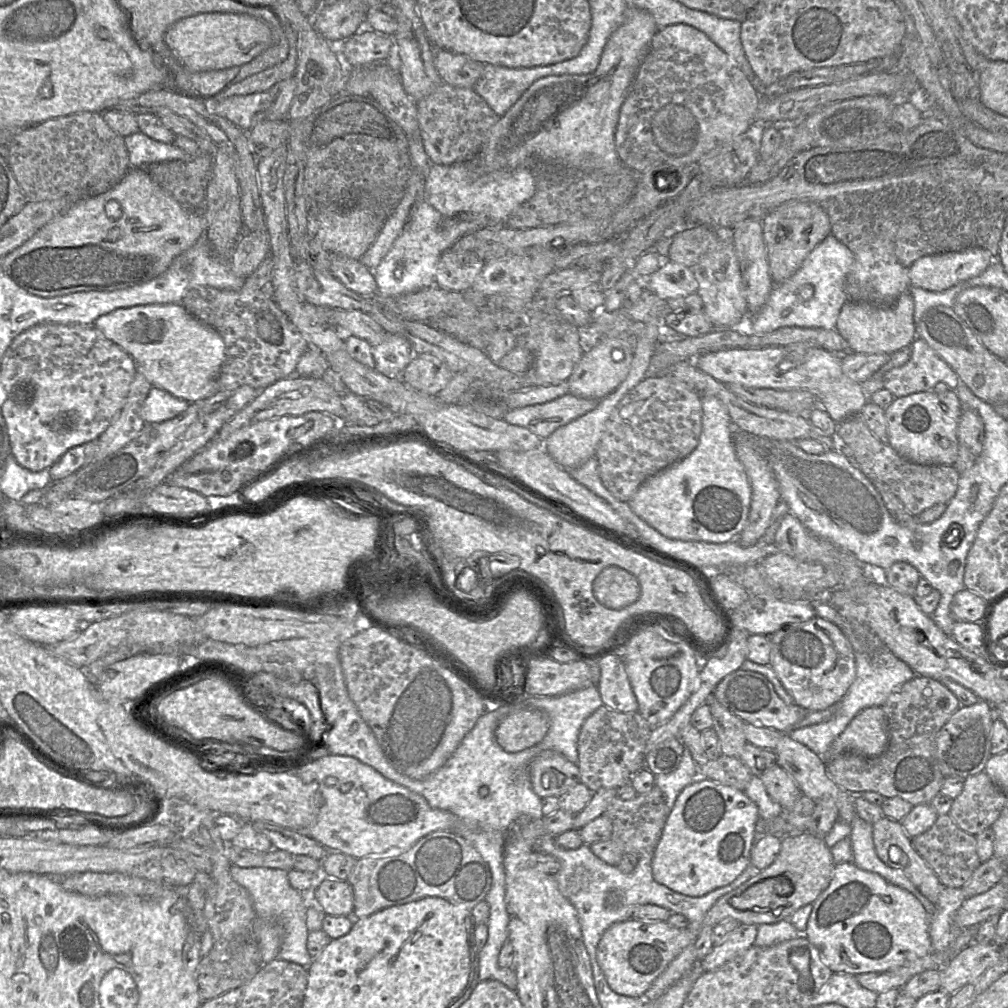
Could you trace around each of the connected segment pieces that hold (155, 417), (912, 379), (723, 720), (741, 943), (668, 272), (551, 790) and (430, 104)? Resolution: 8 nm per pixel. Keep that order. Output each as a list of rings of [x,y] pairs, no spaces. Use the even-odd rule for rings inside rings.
[[[152,386],[142,404],[140,416],[145,423],[161,423],[177,417],[190,405],[164,389]]]
[[[916,338],[911,346],[909,360],[883,375],[883,388],[895,398],[930,391],[947,385],[956,390],[961,383],[958,375],[922,339]]]
[[[713,696],[707,703],[713,718],[712,728],[719,738],[720,752],[723,755],[739,757],[741,750],[747,743],[744,733],[744,721],[732,714]]]
[[[739,924],[719,946],[713,946],[711,951],[700,961],[702,972],[712,971],[754,944],[757,926],[754,924]]]
[[[670,259],[664,260],[660,268],[648,277],[641,278],[641,282],[644,289],[663,300],[685,298],[698,289],[693,268]]]
[[[546,750],[528,764],[533,791],[541,798],[560,797],[580,783],[578,766],[558,752]]]
[[[446,82],[416,103],[423,146],[436,165],[449,165],[472,154],[500,118],[473,89],[452,86]]]

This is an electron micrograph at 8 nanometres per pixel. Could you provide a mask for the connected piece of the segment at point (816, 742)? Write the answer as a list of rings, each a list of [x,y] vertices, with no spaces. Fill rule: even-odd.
[[[815,602],[813,605],[816,616],[834,623],[849,640],[855,655],[856,677],[839,702],[823,711],[807,712],[800,722],[784,733],[789,733],[791,739],[804,744],[815,754],[826,756],[833,741],[861,710],[868,707],[882,707],[892,693],[917,675],[910,666],[895,657],[887,648],[882,646],[870,649],[866,646],[856,636],[852,625],[828,602]]]

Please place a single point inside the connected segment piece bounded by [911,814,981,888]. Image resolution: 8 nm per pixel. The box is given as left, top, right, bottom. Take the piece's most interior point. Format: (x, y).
(951, 853)

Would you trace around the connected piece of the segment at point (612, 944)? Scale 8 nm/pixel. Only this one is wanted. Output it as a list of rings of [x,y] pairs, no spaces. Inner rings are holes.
[[[628,919],[611,925],[602,934],[596,952],[597,962],[608,986],[617,994],[642,998],[652,982],[697,935],[664,921]]]

